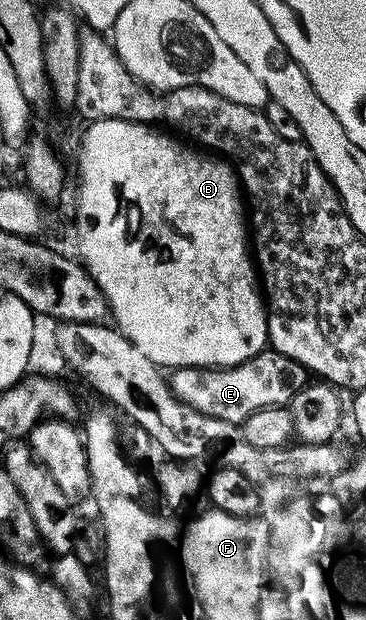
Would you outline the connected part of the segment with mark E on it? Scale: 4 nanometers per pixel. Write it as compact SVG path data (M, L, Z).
M269 347L256 353L238 365L228 367L198 367L186 365L172 370L168 378L169 388L187 407L195 407L203 415L223 419L227 423L240 426L255 411L269 409L273 405L288 406L293 397L307 384L307 370L299 361L278 353Z

